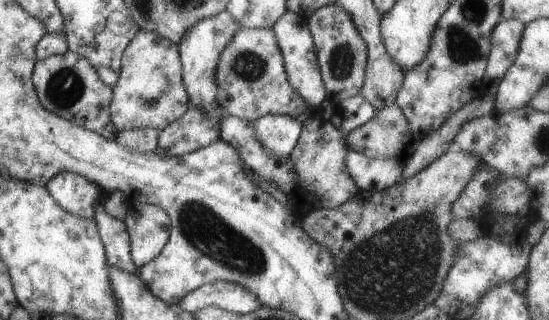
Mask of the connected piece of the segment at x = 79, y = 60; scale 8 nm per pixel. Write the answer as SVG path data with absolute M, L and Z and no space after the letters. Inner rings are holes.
M68 49L61 54L38 59L34 67L33 83L40 103L49 112L93 132L99 132L111 122L109 107L113 88L102 81L92 62L84 56Z

